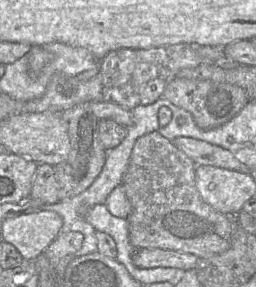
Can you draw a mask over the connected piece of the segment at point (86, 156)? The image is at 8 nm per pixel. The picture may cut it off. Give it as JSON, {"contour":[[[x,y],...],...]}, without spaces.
{"contour":[[[79,103],[60,112],[68,131],[71,149],[66,160],[53,166],[59,201],[70,199],[85,191],[98,177],[105,163],[106,149],[99,138],[99,119],[90,110],[90,103]]]}

